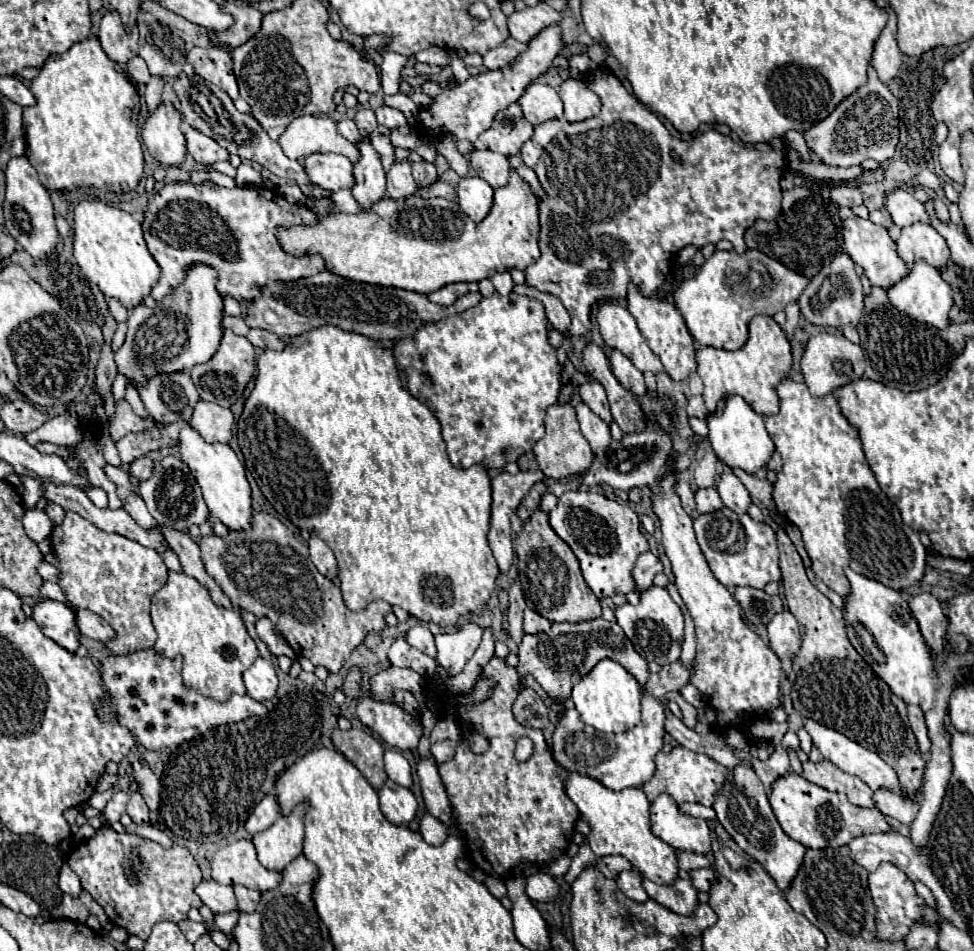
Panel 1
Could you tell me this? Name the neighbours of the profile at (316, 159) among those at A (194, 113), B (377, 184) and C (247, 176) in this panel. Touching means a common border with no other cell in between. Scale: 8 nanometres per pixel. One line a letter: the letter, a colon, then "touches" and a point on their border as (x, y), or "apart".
A: touches (306, 172)
B: touches (354, 177)
C: apart

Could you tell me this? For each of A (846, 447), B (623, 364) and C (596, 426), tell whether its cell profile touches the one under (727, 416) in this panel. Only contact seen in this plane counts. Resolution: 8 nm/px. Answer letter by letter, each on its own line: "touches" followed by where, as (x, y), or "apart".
A: touches (768, 433)
B: apart
C: apart

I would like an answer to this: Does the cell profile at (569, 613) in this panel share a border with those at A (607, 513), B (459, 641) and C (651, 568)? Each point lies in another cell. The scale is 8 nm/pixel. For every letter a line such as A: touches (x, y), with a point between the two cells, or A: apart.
A: touches (574, 554)
B: apart
C: apart

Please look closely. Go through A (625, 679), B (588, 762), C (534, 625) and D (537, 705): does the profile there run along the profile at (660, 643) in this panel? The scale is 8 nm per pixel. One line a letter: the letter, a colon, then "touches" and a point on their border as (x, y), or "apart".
A: apart
B: touches (670, 662)
C: apart
D: apart

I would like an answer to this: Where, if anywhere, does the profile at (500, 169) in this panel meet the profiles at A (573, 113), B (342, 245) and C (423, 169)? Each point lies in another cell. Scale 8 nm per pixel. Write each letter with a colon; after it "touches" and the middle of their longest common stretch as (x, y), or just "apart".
A: apart
B: touches (506, 183)
C: apart

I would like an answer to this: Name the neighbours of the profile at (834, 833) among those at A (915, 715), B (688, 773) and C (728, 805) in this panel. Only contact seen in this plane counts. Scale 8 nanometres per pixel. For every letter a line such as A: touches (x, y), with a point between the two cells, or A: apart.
A: apart
B: apart
C: touches (780, 825)

